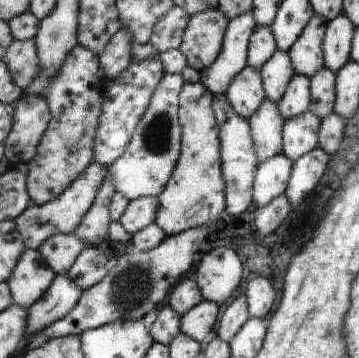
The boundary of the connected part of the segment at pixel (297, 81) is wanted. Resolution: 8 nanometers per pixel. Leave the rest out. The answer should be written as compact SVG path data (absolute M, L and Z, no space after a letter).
M303 75L294 76L286 89L285 96L278 102L284 120L292 119L306 113L312 104L312 82Z

